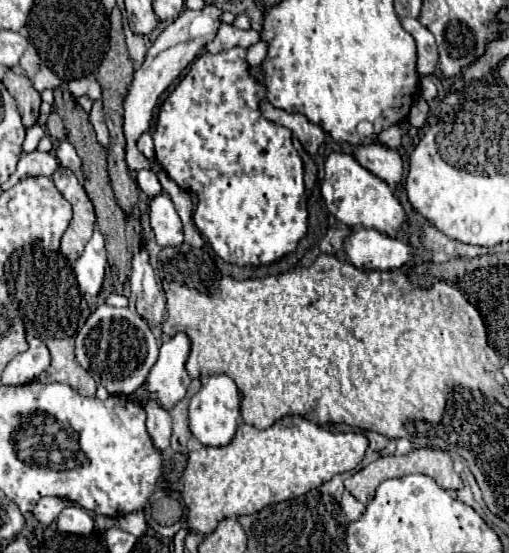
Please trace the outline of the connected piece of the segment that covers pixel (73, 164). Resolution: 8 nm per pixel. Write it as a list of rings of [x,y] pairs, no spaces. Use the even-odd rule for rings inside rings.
[[[64,140],[64,142],[60,142],[60,144],[56,146],[54,152],[56,152],[56,158],[58,158],[58,166],[70,168],[70,170],[78,176],[78,180],[82,180],[82,162],[80,162],[74,146]]]

